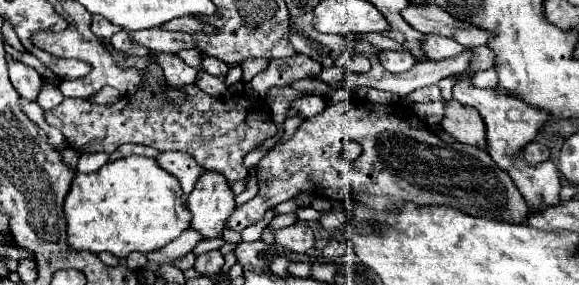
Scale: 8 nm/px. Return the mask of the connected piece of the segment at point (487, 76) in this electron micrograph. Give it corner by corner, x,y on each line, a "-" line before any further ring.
495,67
483,72
476,73
471,79
472,85
479,88
492,88
498,83
498,76

